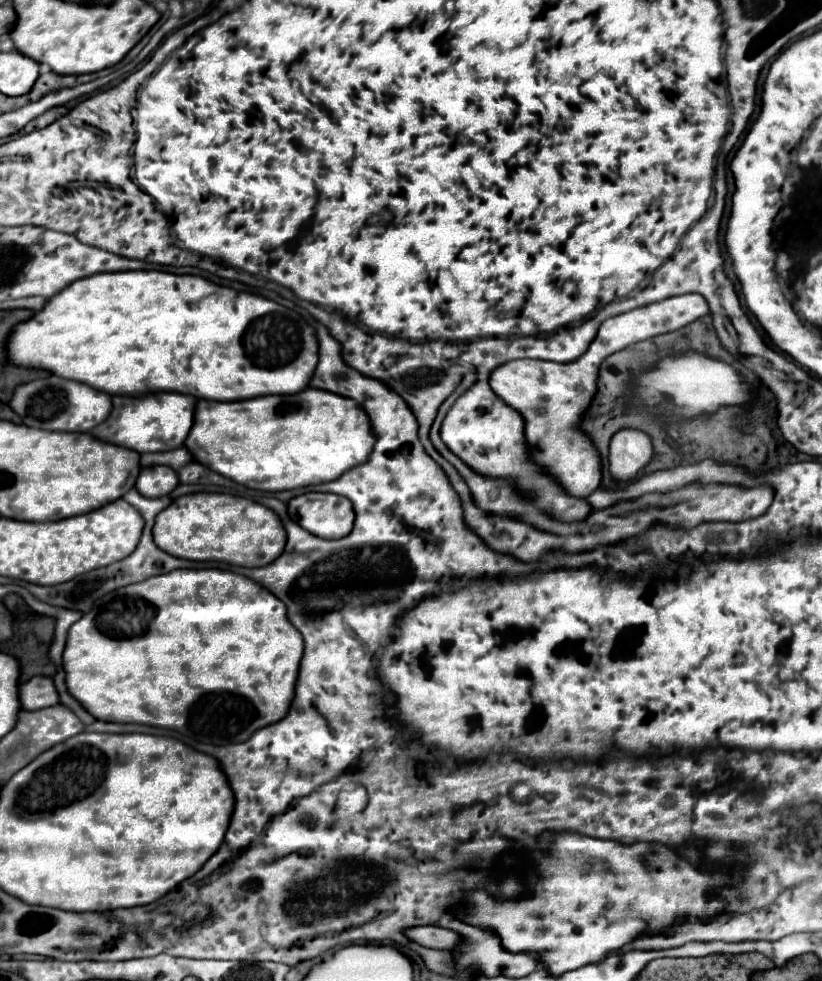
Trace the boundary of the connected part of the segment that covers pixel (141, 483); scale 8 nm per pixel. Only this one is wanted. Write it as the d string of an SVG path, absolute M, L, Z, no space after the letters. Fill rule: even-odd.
M164 466L142 468L142 472L136 480L136 490L148 498L166 496L176 486L178 486L178 474L172 472L172 468L164 468Z

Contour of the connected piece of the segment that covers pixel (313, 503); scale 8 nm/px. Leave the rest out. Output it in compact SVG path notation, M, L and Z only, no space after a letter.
M304 492L292 498L288 508L304 530L320 538L348 536L356 518L352 502L336 494Z

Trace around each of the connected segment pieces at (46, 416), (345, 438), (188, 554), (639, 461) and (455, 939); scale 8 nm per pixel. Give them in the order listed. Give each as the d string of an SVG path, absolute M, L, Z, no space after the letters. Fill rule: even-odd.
M52 374L48 378L20 384L12 394L10 408L22 416L22 422L26 426L42 430L60 430L60 432L90 432L108 416L112 408L112 396L88 384L66 380Z
M306 388L290 396L258 396L238 402L216 402L198 400L194 412L194 426L186 438L186 448L196 460L200 460L210 470L256 490L292 490L302 486L312 486L310 482L328 482L336 476L364 464L372 454L372 426L364 408L356 400L336 396L334 392L324 392L318 388Z
M186 494L164 508L154 524L154 542L168 554L186 560L220 560L236 566L266 566L278 558L286 544L284 524L274 510L232 494Z
M622 428L610 442L610 472L616 480L634 480L650 462L652 454L652 438L646 432L638 428Z
M420 926L420 928L412 928L406 932L410 940L426 946L426 948L436 948L436 950L448 950L448 948L456 948L456 944L460 944L460 936L456 932L450 932L446 928L438 928L438 926Z

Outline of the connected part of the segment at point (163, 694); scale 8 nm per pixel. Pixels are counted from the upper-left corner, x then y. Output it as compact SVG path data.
M216 568L178 569L116 590L114 600L110 602L108 608L104 604L98 604L88 614L84 614L76 624L72 624L72 628L68 632L68 640L66 640L66 650L64 650L64 672L66 672L66 686L68 686L70 694L96 720L138 722L138 724L150 724L150 726L160 726L160 728L172 728L172 730L184 732L188 738L194 738L198 742L226 746L226 744L244 742L256 730L260 730L272 722L278 722L286 716L290 702L294 698L294 686L296 686L302 654L304 654L302 634L290 624L284 602L280 598L276 598L272 592L268 592L266 588L262 588L260 584L256 584L245 576L229 571Z

